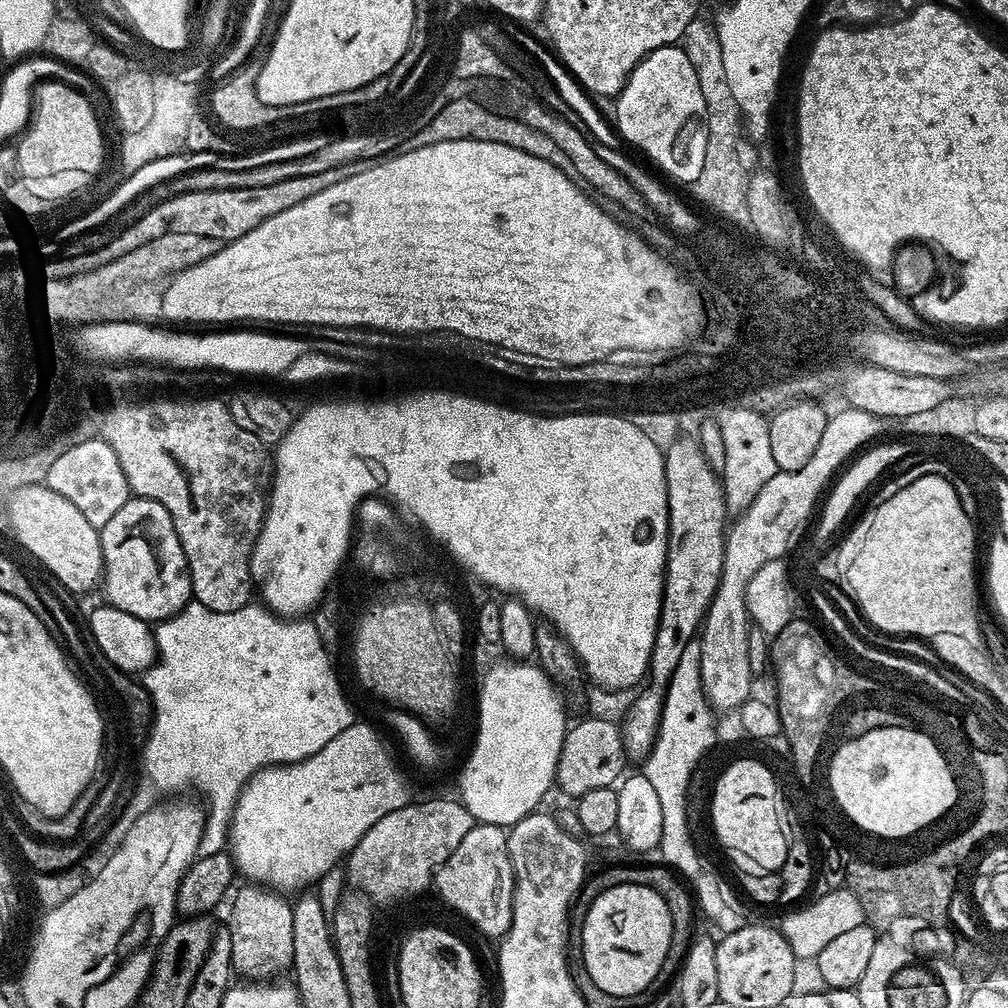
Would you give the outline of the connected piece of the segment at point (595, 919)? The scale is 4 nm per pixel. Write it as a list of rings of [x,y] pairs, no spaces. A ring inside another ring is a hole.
[[[637,884],[614,886],[598,898],[590,906],[584,923],[579,925],[580,952],[584,955],[583,971],[594,978],[594,986],[606,990],[606,994],[619,996],[637,996],[642,990],[651,988],[652,983],[660,978],[664,971],[664,963],[672,945],[672,915],[666,902],[654,890]]]

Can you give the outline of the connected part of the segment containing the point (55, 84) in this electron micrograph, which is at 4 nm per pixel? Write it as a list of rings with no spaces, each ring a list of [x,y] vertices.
[[[49,79],[47,82],[37,84],[30,123],[15,145],[19,166],[23,167],[24,172],[31,173],[31,176],[40,176],[43,173],[65,168],[103,169],[105,167],[104,136],[100,133],[100,120],[96,117],[96,112],[92,109],[92,104],[88,99],[89,97],[76,87],[61,83],[57,79]]]

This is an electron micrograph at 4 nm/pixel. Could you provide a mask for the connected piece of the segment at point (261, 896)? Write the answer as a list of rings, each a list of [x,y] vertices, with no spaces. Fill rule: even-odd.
[[[248,882],[236,892],[232,900],[232,909],[228,912],[226,927],[232,943],[232,967],[235,975],[247,978],[252,982],[260,982],[265,978],[276,978],[283,968],[287,969],[292,962],[294,954],[294,918],[292,917],[292,904],[281,893],[255,882]]]

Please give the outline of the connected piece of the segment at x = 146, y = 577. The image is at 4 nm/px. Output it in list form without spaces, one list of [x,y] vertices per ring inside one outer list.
[[[141,496],[130,498],[104,528],[99,529],[100,549],[104,559],[103,599],[134,618],[149,622],[168,620],[193,599],[192,579],[186,554],[174,530],[170,510],[162,502]]]

